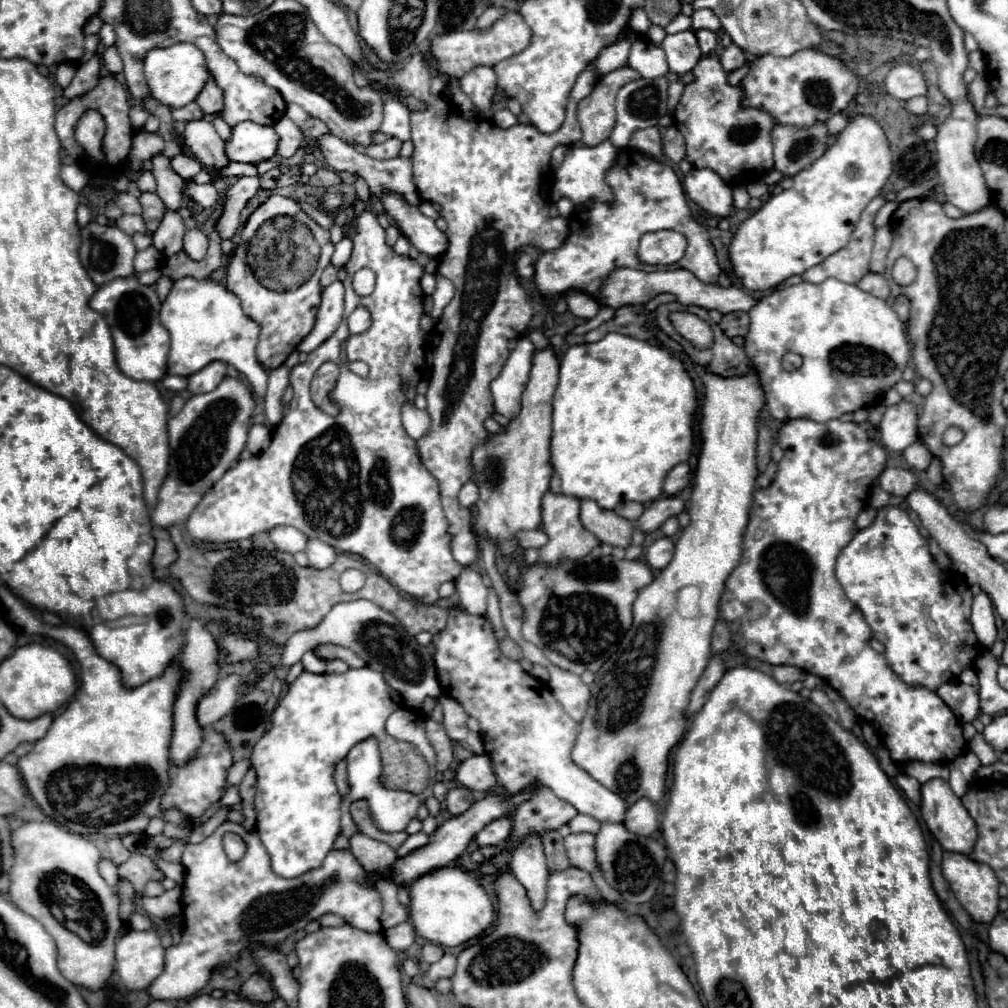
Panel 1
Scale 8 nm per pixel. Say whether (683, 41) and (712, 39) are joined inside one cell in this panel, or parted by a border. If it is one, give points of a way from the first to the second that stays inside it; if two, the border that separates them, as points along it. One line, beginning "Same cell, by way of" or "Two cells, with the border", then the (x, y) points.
Two cells, with the border (695, 31), (696, 38), (698, 39), (698, 44), (700, 45), (700, 50), (702, 51), (703, 56)

